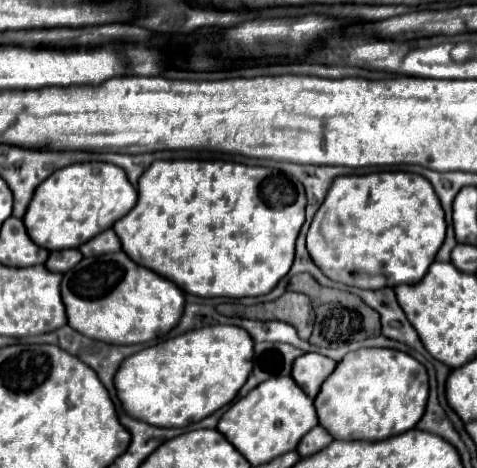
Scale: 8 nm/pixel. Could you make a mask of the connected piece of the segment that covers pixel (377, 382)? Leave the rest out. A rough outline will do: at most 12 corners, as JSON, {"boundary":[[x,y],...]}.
{"boundary":[[391,348],[349,352],[315,398],[337,440],[415,428],[427,370]]}

